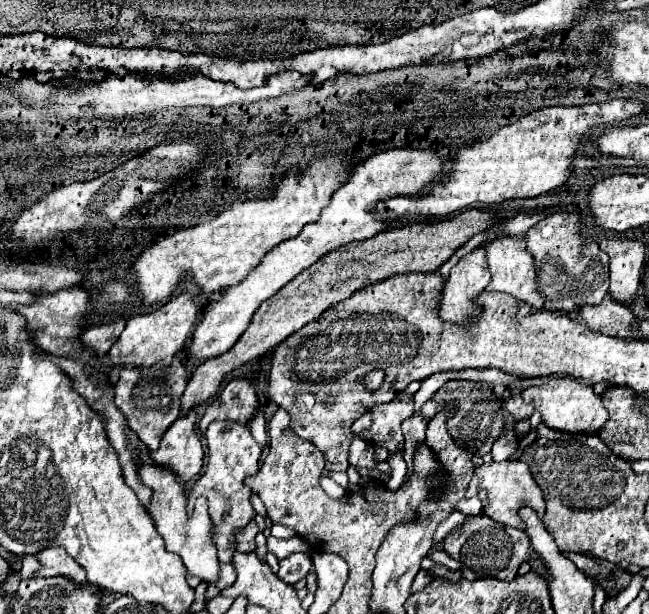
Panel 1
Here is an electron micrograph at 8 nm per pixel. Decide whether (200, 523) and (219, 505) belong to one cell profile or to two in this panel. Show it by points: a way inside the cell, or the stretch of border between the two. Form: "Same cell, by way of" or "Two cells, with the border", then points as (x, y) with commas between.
Two cells, with the border (192, 504), (199, 496), (206, 497), (210, 519), (214, 524), (214, 541), (216, 542), (217, 558), (221, 563), (221, 569), (216, 583), (208, 584)

